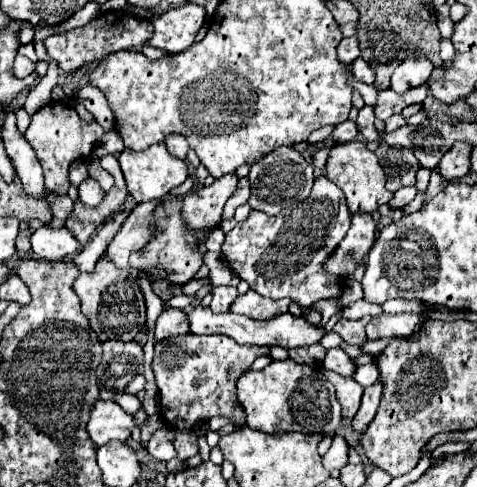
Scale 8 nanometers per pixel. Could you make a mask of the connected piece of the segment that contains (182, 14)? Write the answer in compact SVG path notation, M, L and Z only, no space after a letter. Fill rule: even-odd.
M184 4L180 8L172 8L154 20L154 34L146 46L166 52L182 52L192 46L204 20L206 12L202 6Z

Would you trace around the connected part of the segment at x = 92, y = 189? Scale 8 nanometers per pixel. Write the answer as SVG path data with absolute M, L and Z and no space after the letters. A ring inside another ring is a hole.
M86 178L80 186L78 186L78 196L86 206L98 206L104 198L104 190L100 188L100 184L94 178Z

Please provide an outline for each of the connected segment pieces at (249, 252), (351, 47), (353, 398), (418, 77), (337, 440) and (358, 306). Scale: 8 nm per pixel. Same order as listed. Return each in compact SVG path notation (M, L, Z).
M326 176L316 178L308 200L286 208L278 216L252 210L244 222L238 222L222 244L226 264L250 284L260 296L280 300L290 298L302 310L312 308L320 300L340 298L344 278L328 274L324 262L334 254L350 226L350 212L344 192Z
M350 36L350 38L342 38L342 42L338 44L338 58L340 62L349 65L360 56L360 48L358 48L358 38Z
M324 372L324 374L336 388L336 396L342 406L342 418L354 418L360 408L360 398L364 388L354 378L344 378L338 376L336 372Z
M408 56L392 74L392 90L404 94L410 88L422 86L434 70L434 64L424 56Z
M334 436L332 438L332 446L330 450L324 454L322 464L326 470L334 470L334 468L344 468L348 464L348 442L342 436Z
M360 300L360 302L356 302L354 306L352 306L352 318L362 318L362 316L378 316L378 314L382 314L382 308L376 304L370 304L370 302L364 302L364 300Z

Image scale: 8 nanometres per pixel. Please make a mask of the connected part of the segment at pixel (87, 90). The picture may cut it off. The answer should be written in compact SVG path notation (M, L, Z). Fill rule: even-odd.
M90 84L84 86L84 88L78 92L76 100L84 102L84 106L88 108L88 112L96 118L96 122L98 122L106 132L114 128L114 114L112 114L112 110L110 110L110 106L108 106L106 96L104 96L98 88L94 88L94 86L90 86Z

